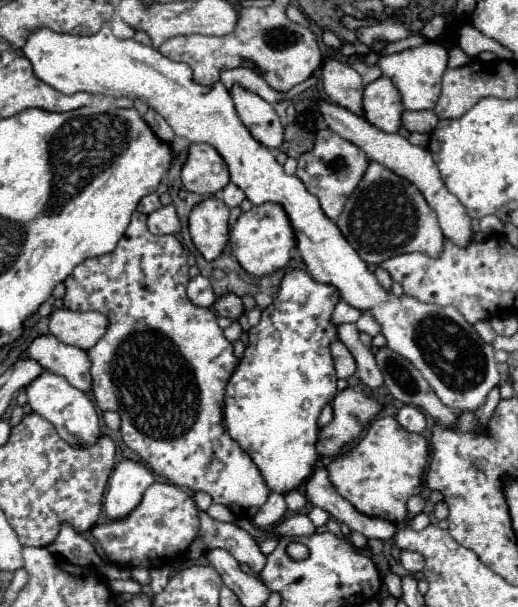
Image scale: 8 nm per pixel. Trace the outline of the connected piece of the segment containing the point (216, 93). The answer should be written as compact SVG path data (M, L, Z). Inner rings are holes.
M103 25L99 33L91 35L91 37L81 37L81 35L67 35L67 33L55 33L51 29L39 29L33 35L29 35L25 47L23 47L23 55L33 63L33 71L35 75L51 85L53 89L65 93L65 95L73 95L79 91L87 91L93 95L109 95L109 97L129 97L129 99L141 99L143 103L147 103L149 107L157 109L157 113L161 113L161 117L165 117L165 121L169 121L169 127L173 129L175 135L189 139L191 143L209 143L213 145L219 155L225 159L229 173L231 173L231 183L235 183L239 189L243 189L243 193L247 195L247 199L253 205L263 205L263 203L277 203L285 209L293 233L295 233L295 245L301 253L303 263L307 265L307 271L311 273L311 277L319 283L331 283L339 289L339 295L343 301L347 301L349 305L361 309L363 313L373 315L379 323L381 323L381 333L387 339L387 347L393 349L395 353L403 355L405 359L409 359L419 371L421 375L429 381L429 385L433 387L433 391L437 393L437 397L451 407L453 411L461 413L461 411L475 411L485 403L485 395L499 385L499 371L497 371L497 363L495 363L495 349L481 341L481 337L477 335L477 331L473 329L473 325L469 325L465 321L465 317L461 317L461 313L457 309L449 307L439 307L439 305L429 305L429 303L417 303L413 297L395 297L393 293L385 291L377 277L367 269L367 263L357 255L357 251L345 241L345 237L341 235L341 231L337 229L337 225L325 217L317 197L313 197L305 185L301 183L299 177L295 175L287 175L283 171L283 167L277 163L275 155L261 145L249 131L247 127L241 123L235 105L229 97L229 91L225 89L225 85L221 81L217 81L217 85L197 85L193 81L193 71L189 69L189 65L179 63L179 61L171 61L165 55L161 55L155 47L151 45L143 45L137 43L135 39L117 39L111 33L109 25Z

